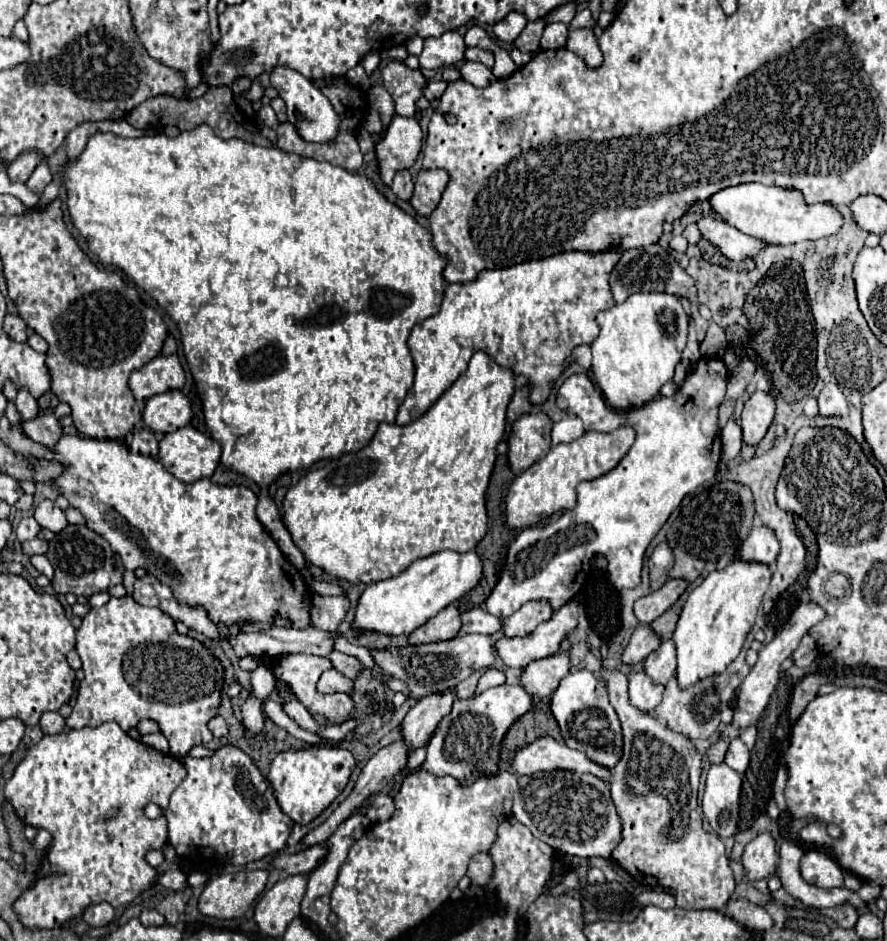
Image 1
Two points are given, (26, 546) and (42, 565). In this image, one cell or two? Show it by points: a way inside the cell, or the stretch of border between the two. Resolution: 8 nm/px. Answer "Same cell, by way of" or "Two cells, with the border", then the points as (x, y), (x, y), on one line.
Two cells, with the border (30, 558), (33, 555), (46, 554)

